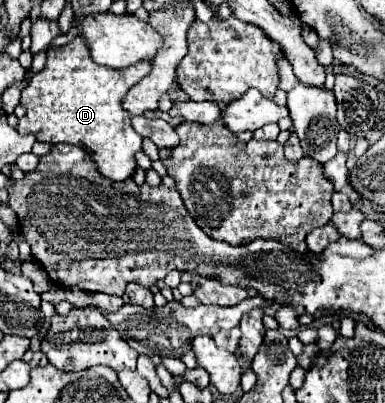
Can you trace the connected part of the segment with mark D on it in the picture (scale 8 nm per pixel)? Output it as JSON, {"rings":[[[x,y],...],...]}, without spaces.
{"rings":[[[76,36],[72,42],[68,42],[64,46],[50,48],[46,52],[46,56],[48,56],[48,60],[46,60],[44,70],[36,72],[32,76],[30,84],[22,90],[20,104],[26,108],[26,116],[20,118],[18,132],[20,134],[34,134],[38,142],[48,142],[48,144],[66,142],[66,144],[82,146],[84,150],[90,152],[100,174],[104,174],[106,178],[110,178],[114,182],[130,178],[136,170],[134,156],[136,156],[136,152],[142,150],[142,138],[132,128],[132,114],[122,108],[122,100],[124,100],[124,94],[150,72],[152,62],[140,62],[140,64],[128,66],[124,70],[112,70],[106,66],[98,66],[90,58],[88,44],[82,36]]]}

